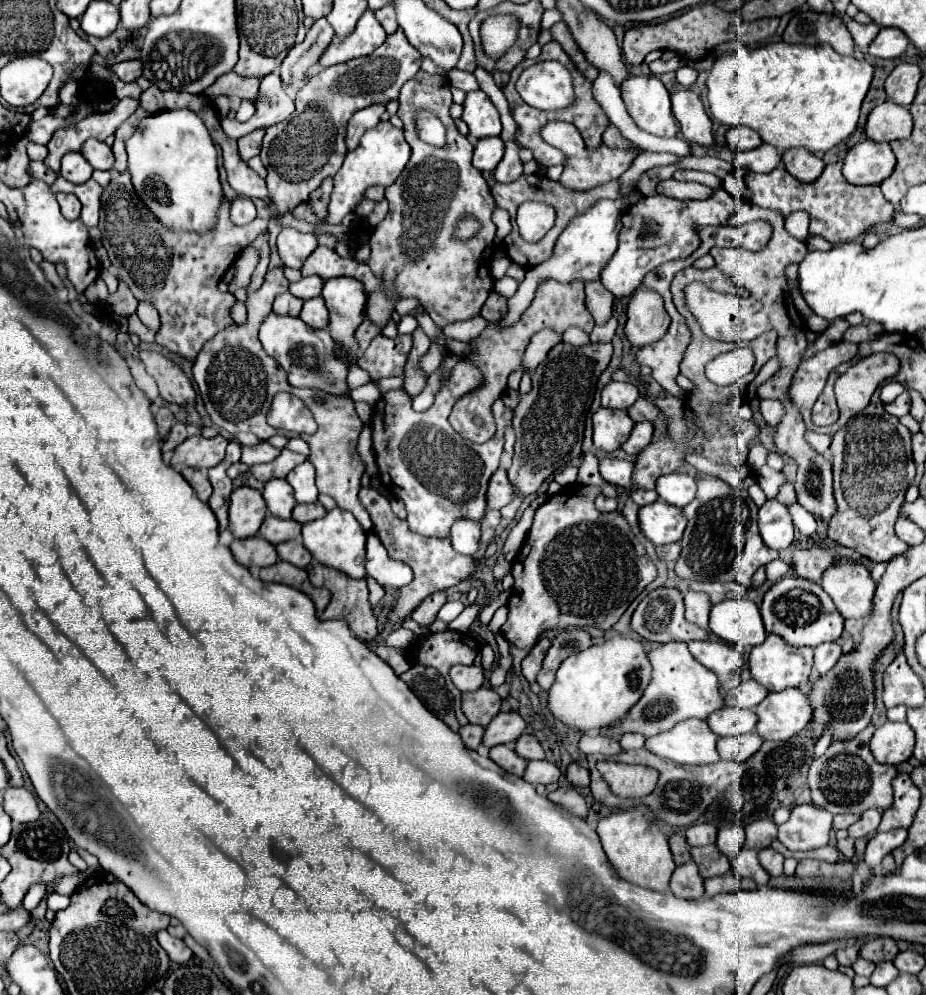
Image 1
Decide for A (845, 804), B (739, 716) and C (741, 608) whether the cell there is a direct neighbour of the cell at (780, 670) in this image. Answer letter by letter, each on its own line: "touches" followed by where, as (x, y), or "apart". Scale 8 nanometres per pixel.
A: apart
B: apart
C: touches (760, 643)

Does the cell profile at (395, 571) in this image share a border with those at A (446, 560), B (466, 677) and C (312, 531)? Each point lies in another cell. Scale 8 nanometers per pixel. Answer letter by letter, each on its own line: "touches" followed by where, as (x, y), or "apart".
A: touches (395, 559)
B: apart
C: touches (365, 554)

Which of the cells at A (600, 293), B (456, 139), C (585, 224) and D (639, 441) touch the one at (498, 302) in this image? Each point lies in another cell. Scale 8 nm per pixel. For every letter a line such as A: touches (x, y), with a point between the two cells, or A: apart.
A: apart
B: touches (484, 301)
C: touches (507, 310)
D: apart

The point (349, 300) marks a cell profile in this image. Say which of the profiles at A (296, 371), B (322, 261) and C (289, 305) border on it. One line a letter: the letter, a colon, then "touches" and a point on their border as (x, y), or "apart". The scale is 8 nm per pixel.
A: touches (332, 337)
B: touches (351, 277)
C: apart

